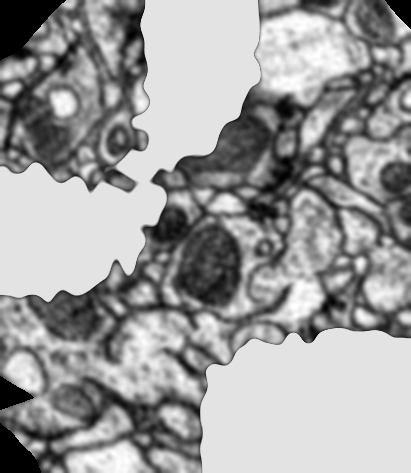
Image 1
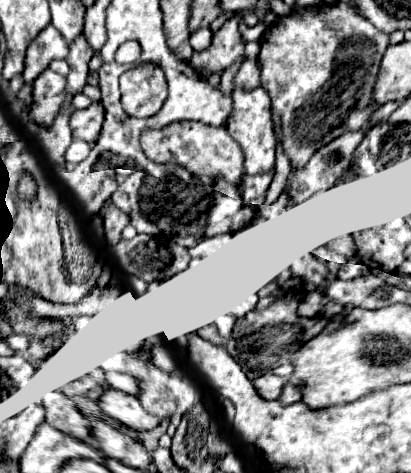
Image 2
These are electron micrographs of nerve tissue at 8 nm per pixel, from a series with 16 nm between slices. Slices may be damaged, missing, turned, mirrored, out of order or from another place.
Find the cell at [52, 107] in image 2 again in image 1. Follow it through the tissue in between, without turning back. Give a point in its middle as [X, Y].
[187, 424]

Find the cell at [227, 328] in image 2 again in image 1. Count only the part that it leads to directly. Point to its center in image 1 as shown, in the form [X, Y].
[202, 194]

